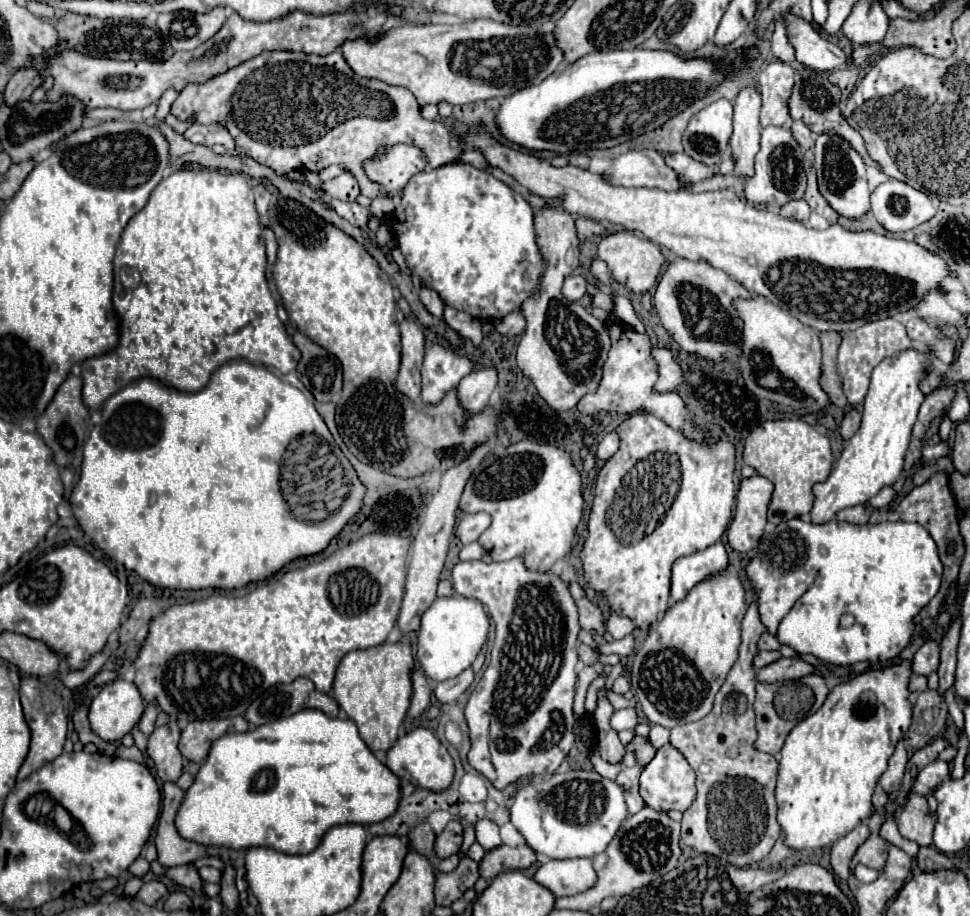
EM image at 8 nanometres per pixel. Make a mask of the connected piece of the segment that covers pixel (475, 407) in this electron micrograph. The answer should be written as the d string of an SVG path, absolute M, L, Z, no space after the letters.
M478 368L476 372L464 376L456 388L460 406L468 414L468 418L480 414L488 406L488 398L496 388L496 370L494 368Z

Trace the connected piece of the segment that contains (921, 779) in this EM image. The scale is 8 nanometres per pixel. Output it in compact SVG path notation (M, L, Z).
M934 760L934 762L930 762L928 766L924 766L920 770L920 774L916 776L916 782L914 782L914 790L918 794L928 796L948 776L950 776L950 766L946 762L942 762L942 760Z

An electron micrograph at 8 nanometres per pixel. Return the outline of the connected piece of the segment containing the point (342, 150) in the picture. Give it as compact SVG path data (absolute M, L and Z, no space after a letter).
M262 52L252 60L246 60L240 66L230 68L228 72L218 74L202 84L188 84L172 104L172 114L178 120L196 116L196 122L200 124L224 124L244 156L252 156L256 162L272 168L278 176L286 176L292 170L320 172L330 164L340 164L356 176L362 194L368 198L376 198L380 188L376 188L376 184L364 176L360 164L368 156L374 156L376 148L382 144L392 146L402 142L418 146L426 154L432 168L454 164L464 152L464 148L450 146L452 136L442 122L430 122L420 116L420 106L412 92L384 84L376 78L360 78L354 74L340 52L334 52L332 56L304 56L302 52Z

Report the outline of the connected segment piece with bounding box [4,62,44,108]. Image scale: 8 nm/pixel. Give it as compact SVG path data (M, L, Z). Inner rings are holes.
M44 62L42 64L34 64L32 68L26 68L26 70L20 70L12 76L12 80L8 82L6 90L4 90L4 102L6 106L14 108L18 102L22 100L28 100L30 94L36 90L36 86L42 82L42 76L38 74L38 70L44 68Z

